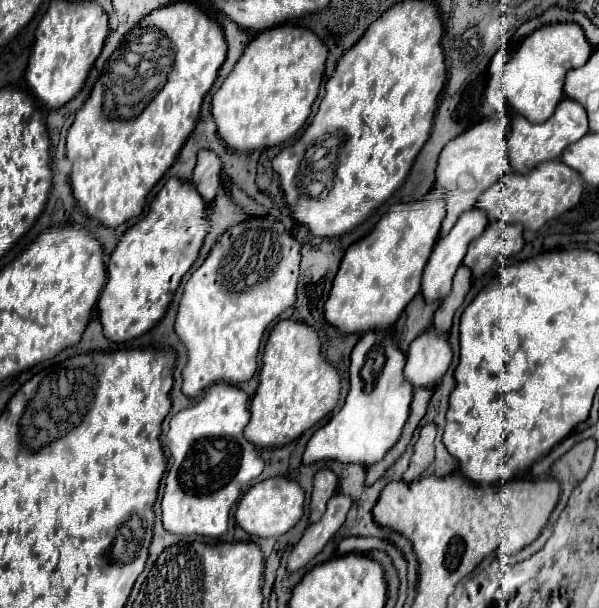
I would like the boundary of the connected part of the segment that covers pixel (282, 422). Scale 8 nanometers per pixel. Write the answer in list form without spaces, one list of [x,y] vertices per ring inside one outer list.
[[[295,320],[277,322],[265,344],[259,388],[251,400],[251,420],[245,430],[247,440],[257,448],[277,448],[293,442],[337,406],[339,392],[339,374],[321,354],[319,332]]]

